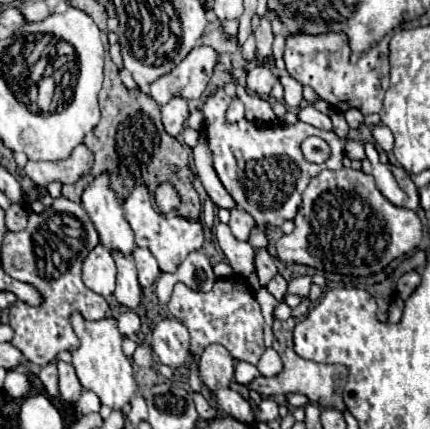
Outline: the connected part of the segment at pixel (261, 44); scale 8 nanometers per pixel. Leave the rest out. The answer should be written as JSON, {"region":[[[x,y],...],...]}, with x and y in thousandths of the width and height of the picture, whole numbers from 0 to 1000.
{"region":[[[605,44],[605,63],[591,72],[595,86],[595,110],[600,110],[600,138],[605,142],[628,142],[633,138],[633,63],[623,44]]]}

